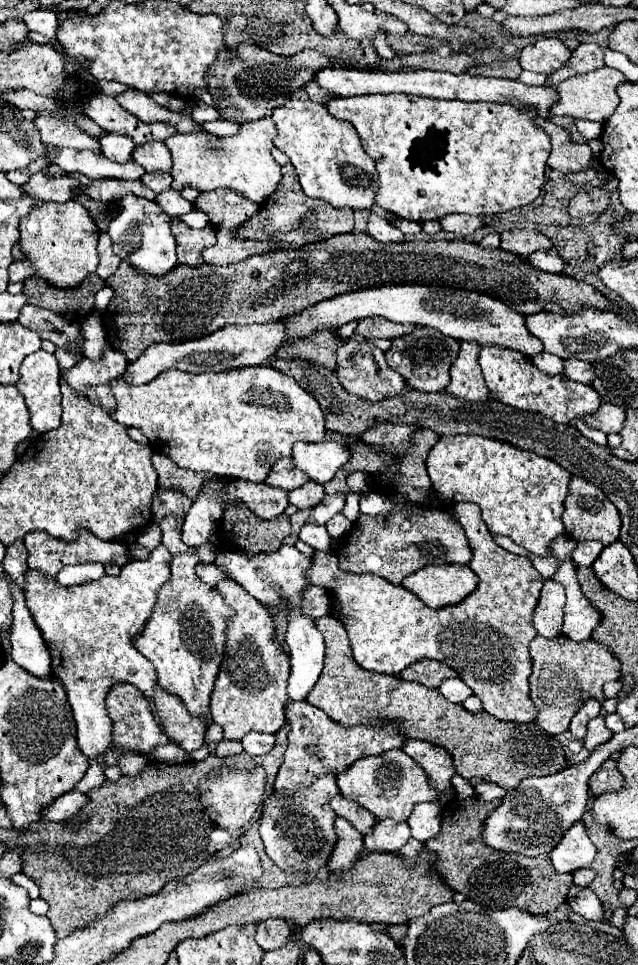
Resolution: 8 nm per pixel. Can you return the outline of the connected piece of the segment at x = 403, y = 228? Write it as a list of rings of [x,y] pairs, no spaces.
[[[402,218],[392,220],[392,226],[396,226],[402,234],[418,234],[418,232],[422,232],[422,226],[420,226],[420,224],[416,224],[416,222],[406,222],[406,220],[402,220]]]

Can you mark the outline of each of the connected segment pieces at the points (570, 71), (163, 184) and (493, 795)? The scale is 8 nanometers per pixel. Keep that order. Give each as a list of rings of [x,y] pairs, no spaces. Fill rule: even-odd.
[[[588,42],[580,44],[576,50],[572,50],[572,58],[566,62],[566,66],[562,66],[552,74],[552,78],[548,80],[548,86],[556,88],[558,82],[570,76],[578,76],[578,74],[586,74],[602,68],[605,65],[604,55],[604,50],[598,44],[588,44]]]
[[[146,172],[142,178],[140,178],[150,190],[154,190],[156,194],[164,192],[170,188],[170,182],[172,182],[172,176],[168,172]]]
[[[478,784],[474,788],[474,792],[480,800],[500,800],[500,798],[504,798],[506,790],[500,788],[498,784]]]

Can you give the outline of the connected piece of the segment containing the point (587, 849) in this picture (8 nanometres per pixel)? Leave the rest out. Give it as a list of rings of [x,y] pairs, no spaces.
[[[574,824],[564,838],[560,840],[560,844],[552,850],[550,860],[552,866],[562,872],[562,870],[580,870],[580,868],[588,868],[590,862],[596,856],[596,846],[590,842],[584,824]]]

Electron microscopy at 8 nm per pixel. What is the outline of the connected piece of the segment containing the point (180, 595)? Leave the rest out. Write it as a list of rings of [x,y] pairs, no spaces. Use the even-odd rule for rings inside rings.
[[[190,546],[186,554],[172,556],[170,580],[160,588],[152,614],[144,630],[134,640],[134,648],[154,664],[158,684],[168,694],[178,696],[194,718],[202,718],[210,726],[210,694],[224,658],[224,630],[228,620],[234,616],[234,610],[224,602],[216,588],[210,588],[196,576],[194,566],[198,562],[196,546]]]

